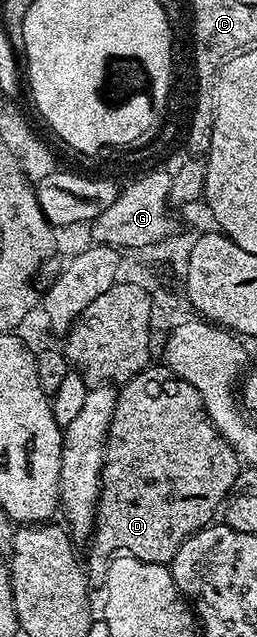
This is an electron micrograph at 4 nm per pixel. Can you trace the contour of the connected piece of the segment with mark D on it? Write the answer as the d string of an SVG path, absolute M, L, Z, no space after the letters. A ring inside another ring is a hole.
M148 366L137 373L132 380L128 380L126 384L118 389L115 397L115 409L109 426L107 449L103 459L103 487L99 490L99 515L95 521L95 530L89 537L91 549L88 550L87 556L85 552L85 571L88 581L92 585L106 585L109 566L112 560L120 554L126 554L137 558L141 562L149 562L150 564L170 565L172 558L177 554L177 550L181 550L183 543L194 532L198 532L200 528L206 528L208 524L216 519L217 513L224 507L228 497L232 495L241 471L239 455L233 450L233 446L229 446L227 439L213 426L213 422L203 405L201 394L197 394L197 390L193 386L189 386L189 382L185 382L185 378L178 376L172 368L166 366L155 367Z

